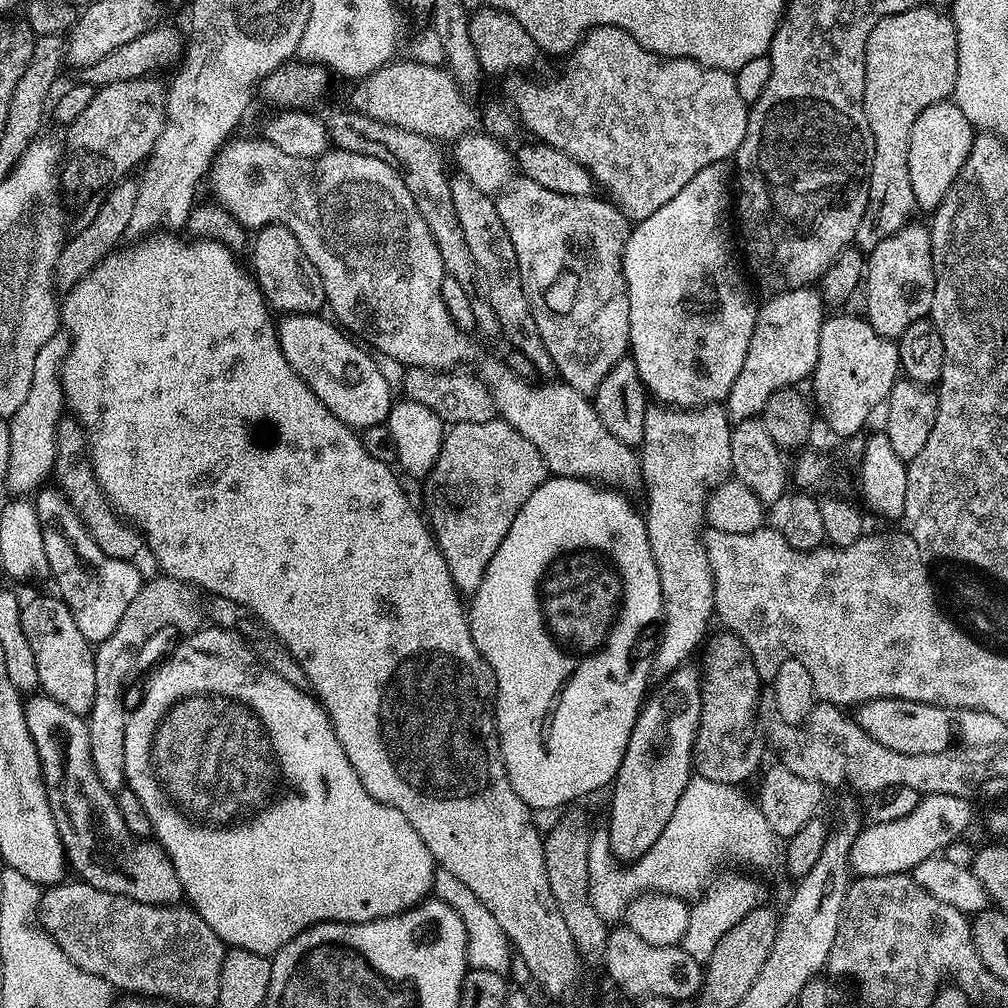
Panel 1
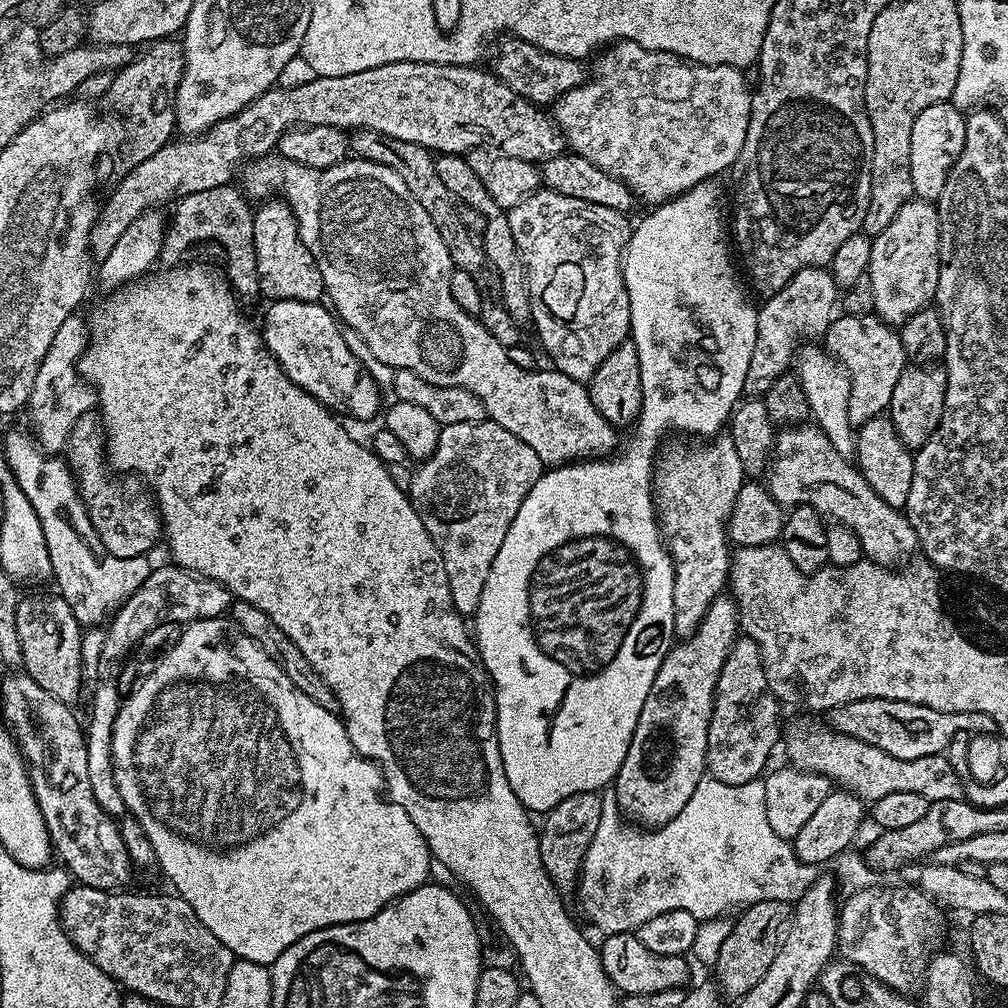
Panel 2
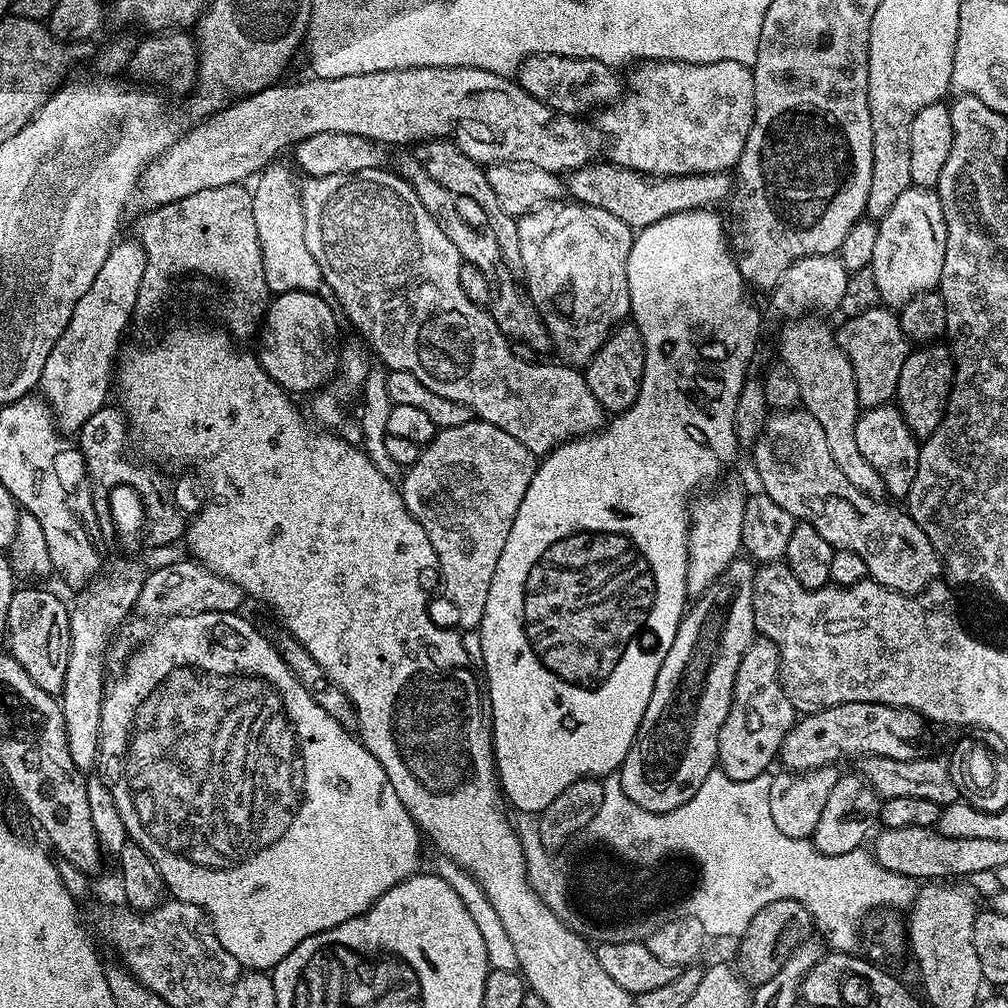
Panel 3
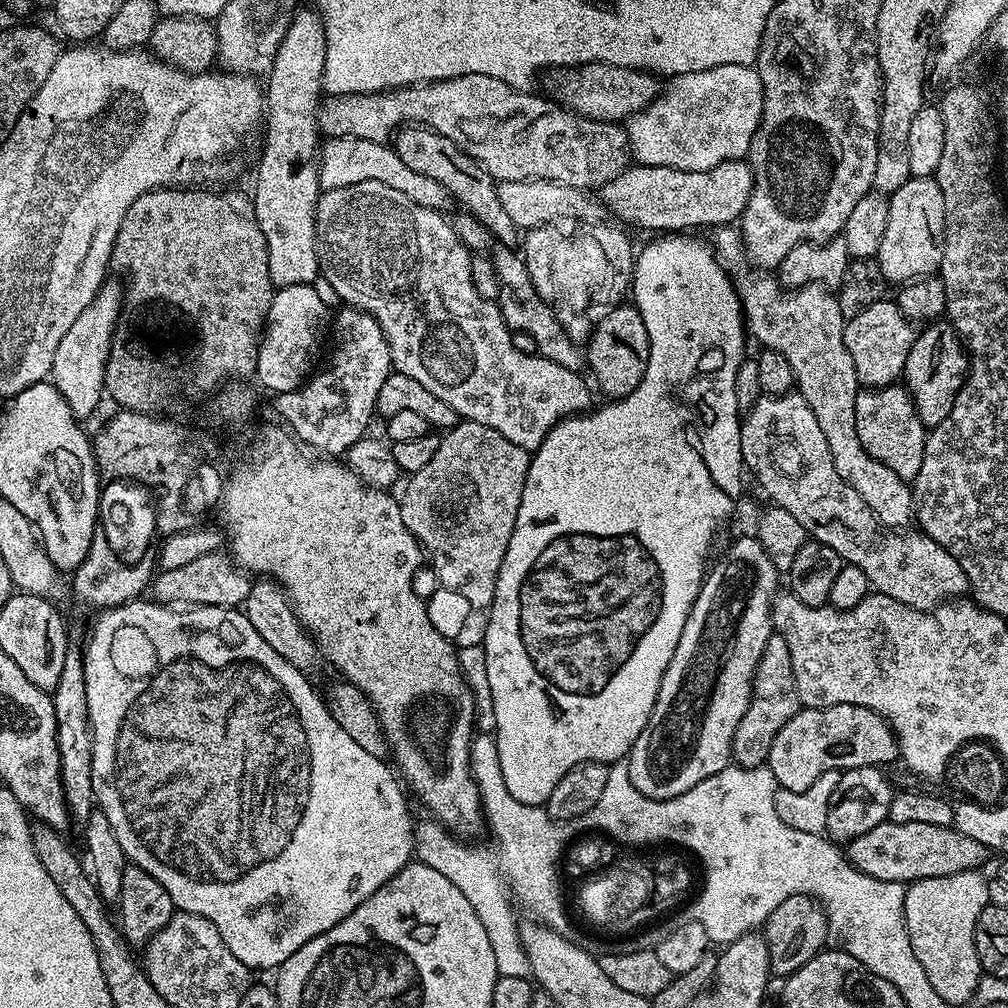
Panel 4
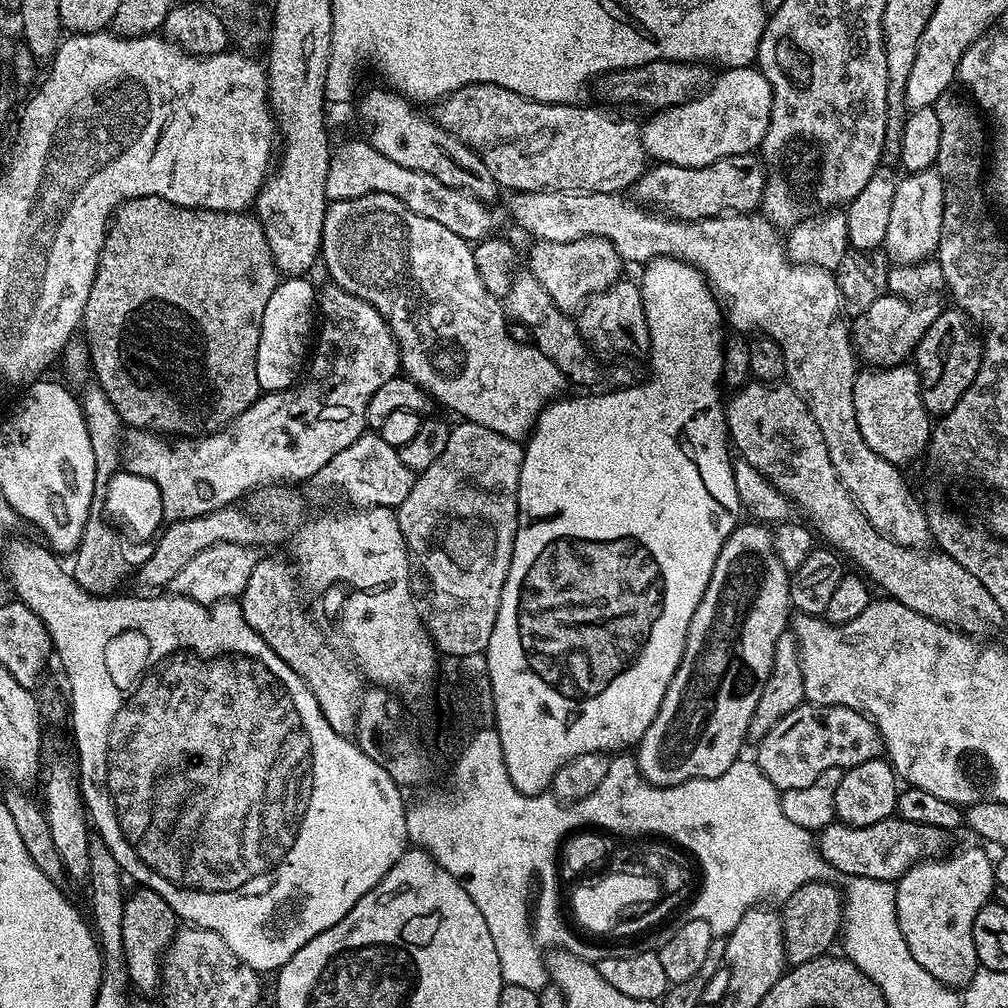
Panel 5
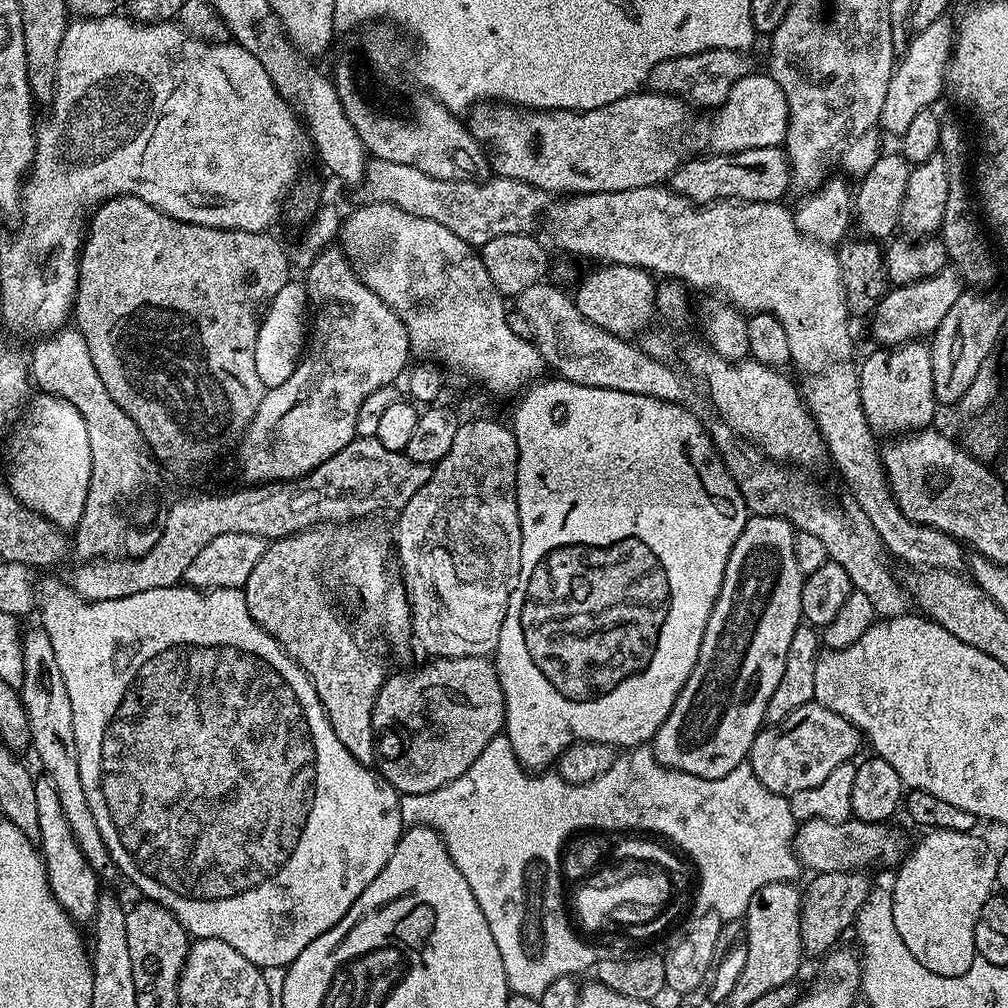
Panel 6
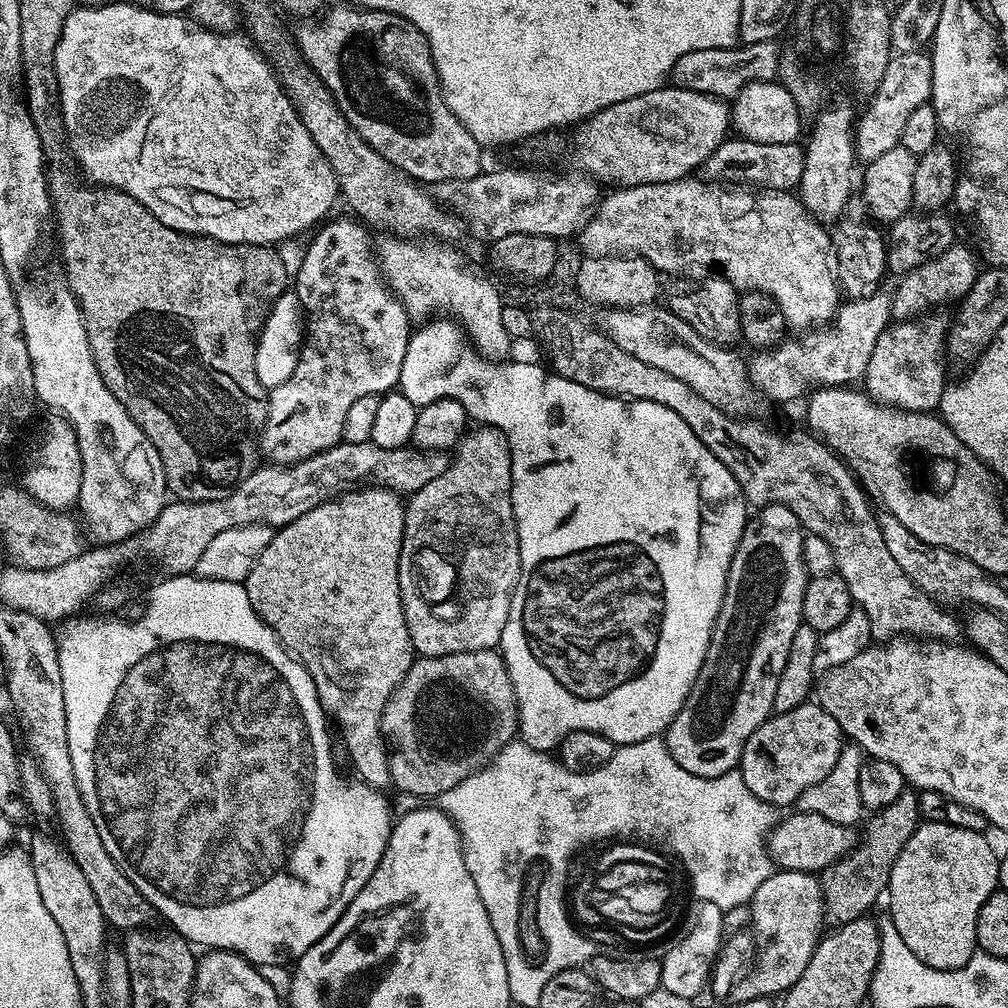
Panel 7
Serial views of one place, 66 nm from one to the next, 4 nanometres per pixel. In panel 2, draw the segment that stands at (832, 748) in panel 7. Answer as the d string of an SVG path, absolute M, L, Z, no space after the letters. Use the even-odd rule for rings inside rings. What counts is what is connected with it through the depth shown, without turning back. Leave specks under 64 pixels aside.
M862 698L849 704L843 704L837 708L831 709L830 717L831 727L844 735L853 736L862 742L869 743L870 746L876 746L879 750L884 750L892 754L895 758L914 759L924 758L926 755L938 755L947 753L948 747L959 738L960 732L965 734L975 733L995 733L997 731L996 723L990 718L990 714L981 712L943 712L934 710L930 706L918 706L914 702L898 702L890 698Z

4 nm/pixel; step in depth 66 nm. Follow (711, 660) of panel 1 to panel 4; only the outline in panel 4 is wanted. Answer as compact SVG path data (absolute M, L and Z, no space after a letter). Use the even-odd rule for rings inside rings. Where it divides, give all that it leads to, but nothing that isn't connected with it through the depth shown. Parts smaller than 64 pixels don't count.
M773 634L766 642L766 650L756 667L756 679L752 681L752 704L746 710L742 722L738 722L738 730L732 739L732 760L742 768L761 767L768 759L770 746L778 730L782 730L782 726L786 726L786 722L790 722L790 718L794 718L801 707L800 699L796 696L794 666L790 666L790 646L786 646L786 638Z

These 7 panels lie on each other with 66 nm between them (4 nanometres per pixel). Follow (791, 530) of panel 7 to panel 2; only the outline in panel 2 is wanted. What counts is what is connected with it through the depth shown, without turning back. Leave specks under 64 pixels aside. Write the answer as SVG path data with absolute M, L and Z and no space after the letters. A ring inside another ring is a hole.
M721 594L708 607L695 632L683 637L665 656L654 678L654 686L642 706L642 714L638 714L638 726L630 738L626 758L614 781L616 804L629 821L648 830L662 827L678 814L678 810L682 810L682 806L686 806L686 802L690 802L690 794L694 794L698 782L705 779L708 727L712 721L712 707L716 705L718 678L740 631L740 609L735 599L731 595Z

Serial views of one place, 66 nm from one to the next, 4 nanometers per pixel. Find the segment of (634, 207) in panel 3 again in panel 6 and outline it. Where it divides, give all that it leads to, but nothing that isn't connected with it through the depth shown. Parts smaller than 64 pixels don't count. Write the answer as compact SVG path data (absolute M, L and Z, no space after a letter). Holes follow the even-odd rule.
M781 147L707 155L700 156L697 160L688 158L681 163L670 177L670 187L673 192L699 205L735 200L780 202L785 199L784 191L789 191L790 188L790 173L788 158Z

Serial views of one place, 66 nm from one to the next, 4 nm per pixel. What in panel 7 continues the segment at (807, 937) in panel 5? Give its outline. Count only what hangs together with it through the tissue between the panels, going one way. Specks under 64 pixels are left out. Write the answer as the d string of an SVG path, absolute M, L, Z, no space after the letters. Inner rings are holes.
M912 790L904 791L890 806L886 806L881 812L875 813L871 817L872 821L868 824L868 829L862 832L862 843L859 843L847 856L840 860L835 860L830 867L825 868L819 873L820 890L822 898L826 901L826 920L829 925L839 926L849 924L855 920L867 917L868 912L876 904L876 899L885 895L890 878L890 870L898 858L898 854L904 848L904 844L914 834L914 830L921 823L920 807L916 801L917 793Z

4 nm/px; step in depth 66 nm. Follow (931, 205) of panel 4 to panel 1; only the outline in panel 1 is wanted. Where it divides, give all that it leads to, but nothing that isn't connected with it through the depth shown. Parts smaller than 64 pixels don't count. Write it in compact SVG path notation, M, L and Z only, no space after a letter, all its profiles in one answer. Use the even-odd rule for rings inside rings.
M910 222L886 242L878 242L866 256L866 306L868 324L885 338L899 338L906 326L925 319L934 302L936 271L932 265L932 233L917 222Z

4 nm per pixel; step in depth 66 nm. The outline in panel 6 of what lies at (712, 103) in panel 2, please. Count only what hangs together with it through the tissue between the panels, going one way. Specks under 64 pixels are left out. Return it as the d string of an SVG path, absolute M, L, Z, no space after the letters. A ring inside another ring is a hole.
M767 74L744 76L730 90L720 107L715 109L708 128L708 144L713 153L741 152L759 148L779 148L788 129L788 107L782 86Z

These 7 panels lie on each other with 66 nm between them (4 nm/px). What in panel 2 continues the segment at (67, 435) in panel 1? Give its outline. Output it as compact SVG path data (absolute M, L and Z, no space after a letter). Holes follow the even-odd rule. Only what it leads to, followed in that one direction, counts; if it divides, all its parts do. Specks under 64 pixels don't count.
M99 411L82 414L82 418L74 422L66 449L66 463L76 478L86 514L90 514L94 530L98 530L102 546L106 546L114 558L144 558L156 543L161 543L164 522L151 491L143 483L132 482L136 484L129 486L127 496L124 484L120 481L123 479L108 466L104 422Z

